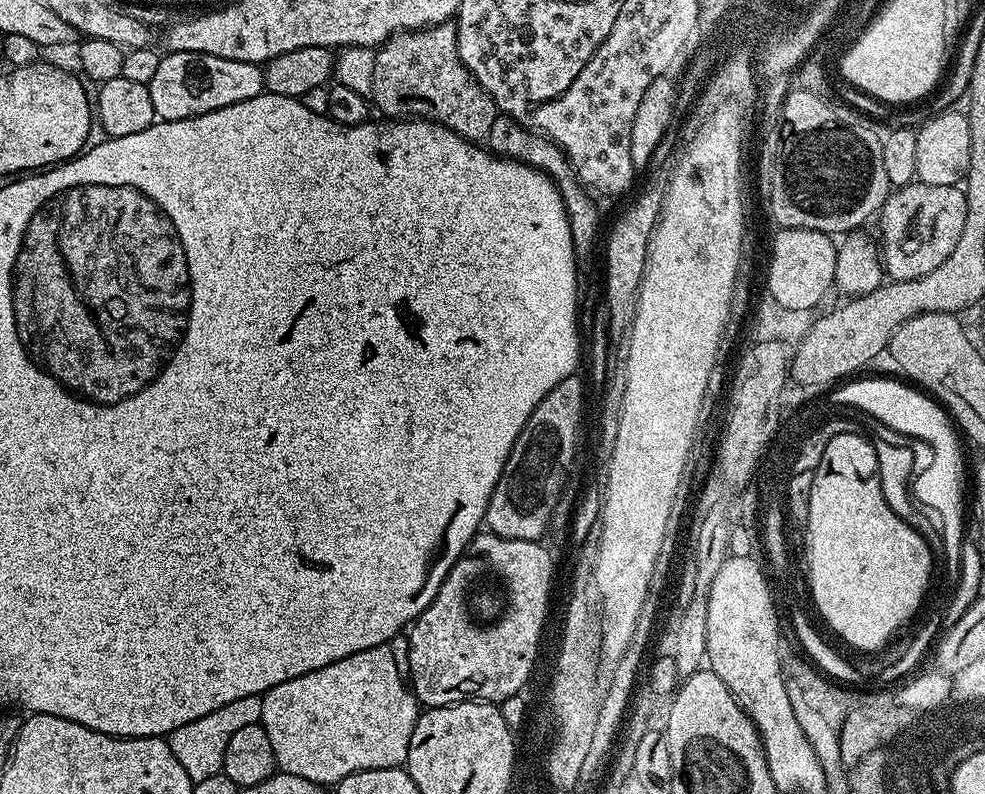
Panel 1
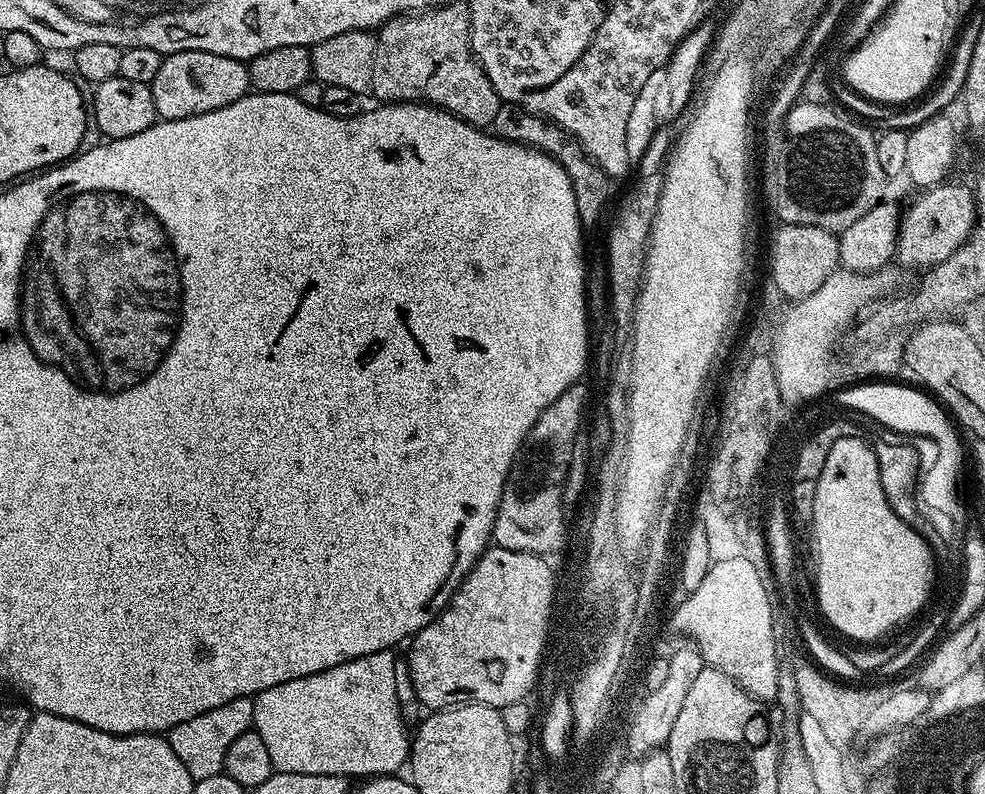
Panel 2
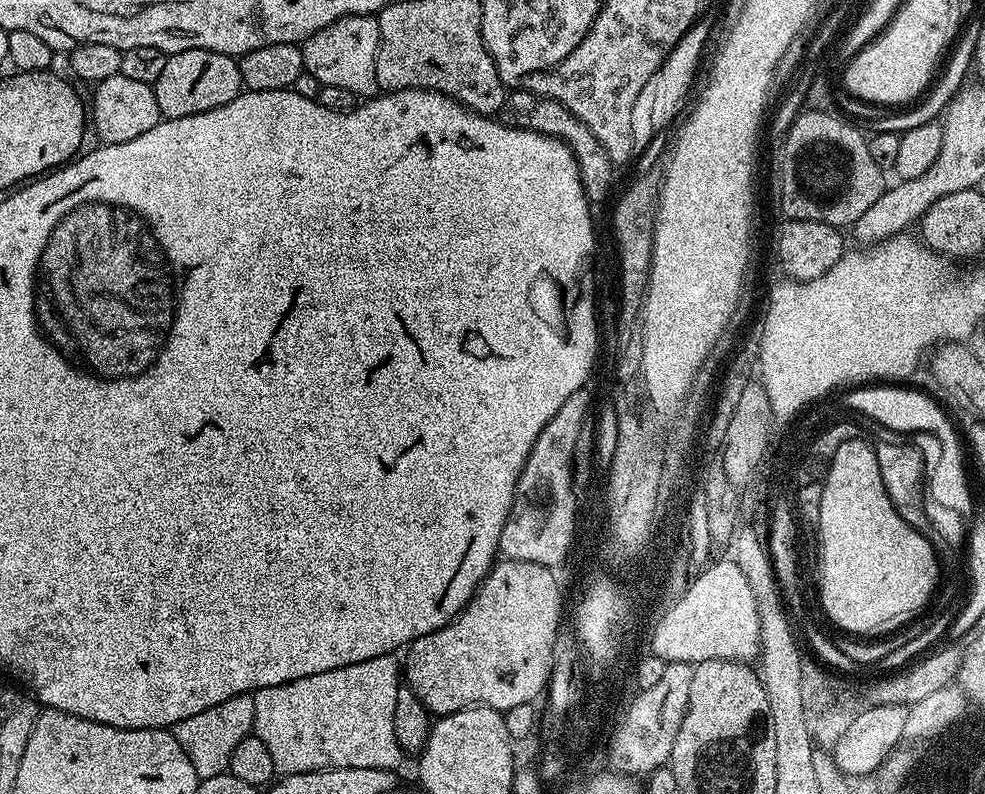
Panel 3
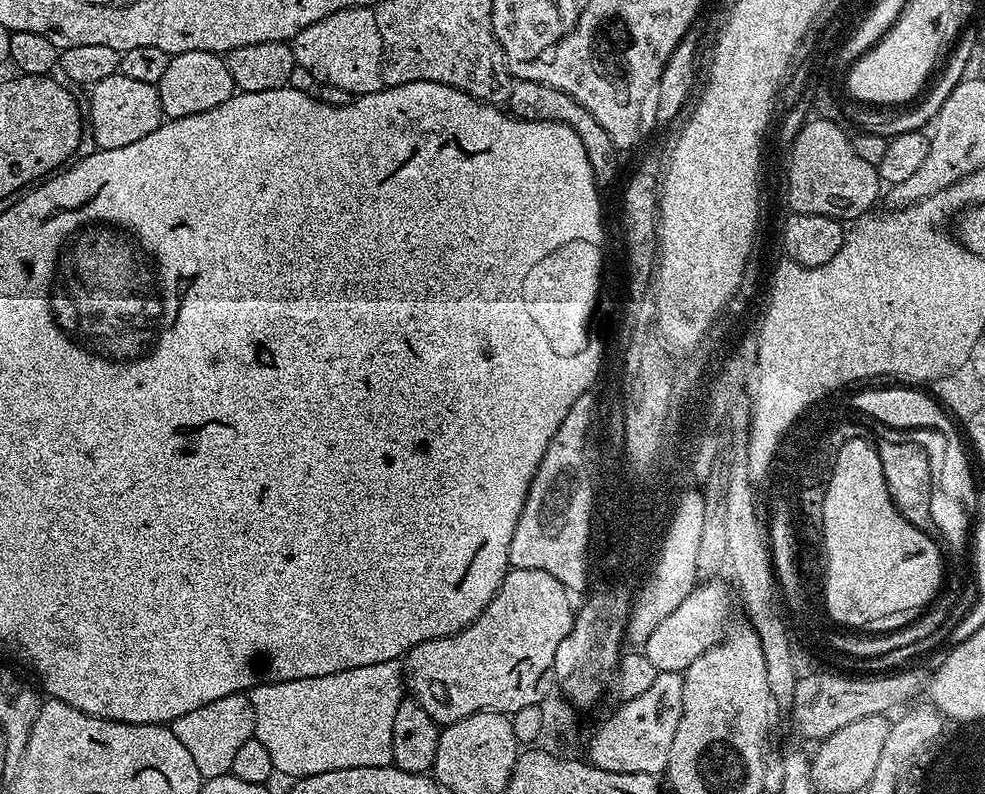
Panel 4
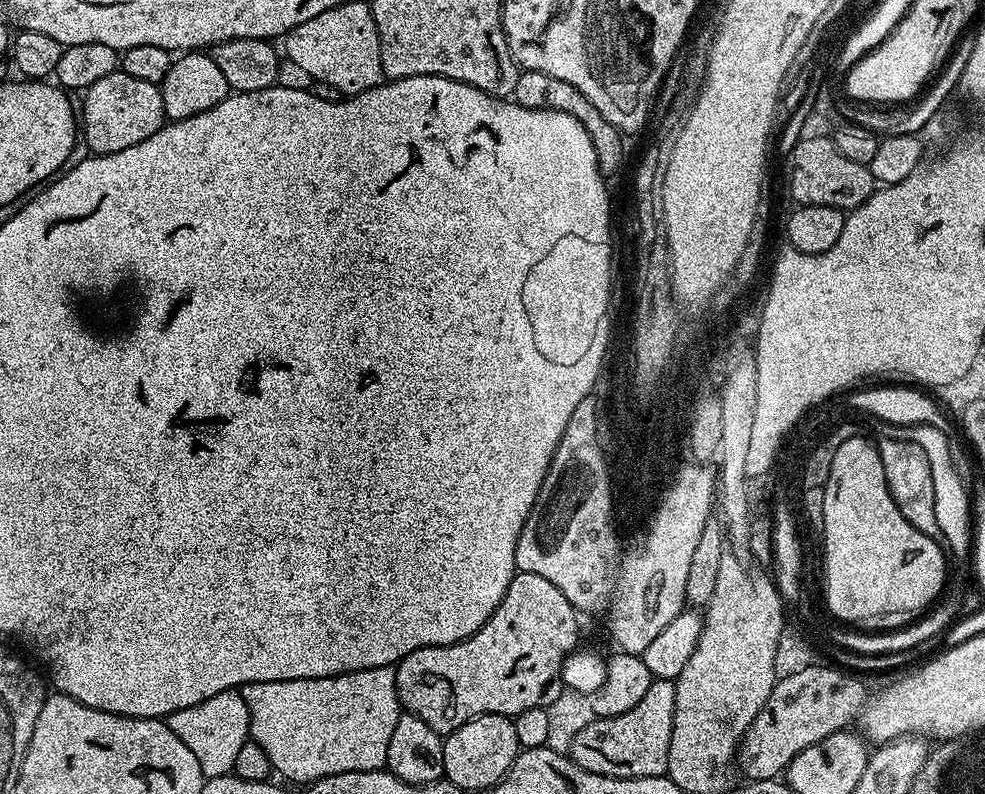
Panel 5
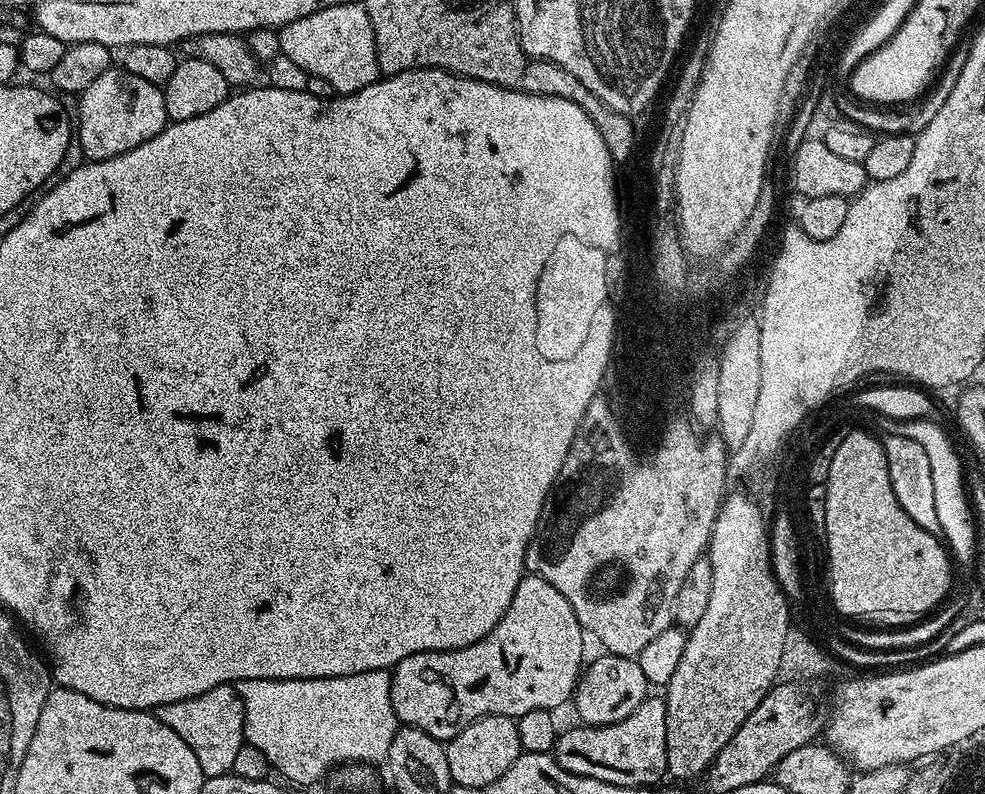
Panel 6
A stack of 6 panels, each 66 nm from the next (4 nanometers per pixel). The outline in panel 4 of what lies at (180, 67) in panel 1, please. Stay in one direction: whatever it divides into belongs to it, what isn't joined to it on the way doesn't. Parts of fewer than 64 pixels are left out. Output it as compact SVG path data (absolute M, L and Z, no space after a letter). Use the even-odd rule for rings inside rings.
M202 50L175 53L158 87L162 110L165 117L170 120L214 110L214 106L222 106L222 102L226 102L237 91L236 84L230 78L230 70L226 66L224 56Z

